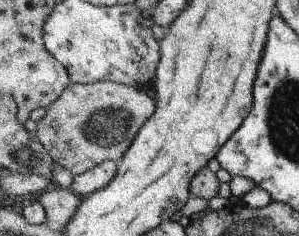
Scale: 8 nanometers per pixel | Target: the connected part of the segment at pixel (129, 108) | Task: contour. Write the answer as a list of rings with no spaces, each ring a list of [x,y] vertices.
[[[101,81],[100,83],[72,83],[61,99],[47,111],[46,116],[38,122],[38,130],[34,133],[44,143],[56,163],[70,169],[73,176],[87,173],[106,161],[121,163],[126,153],[133,147],[134,141],[144,128],[144,124],[156,112],[156,100],[133,86]]]

